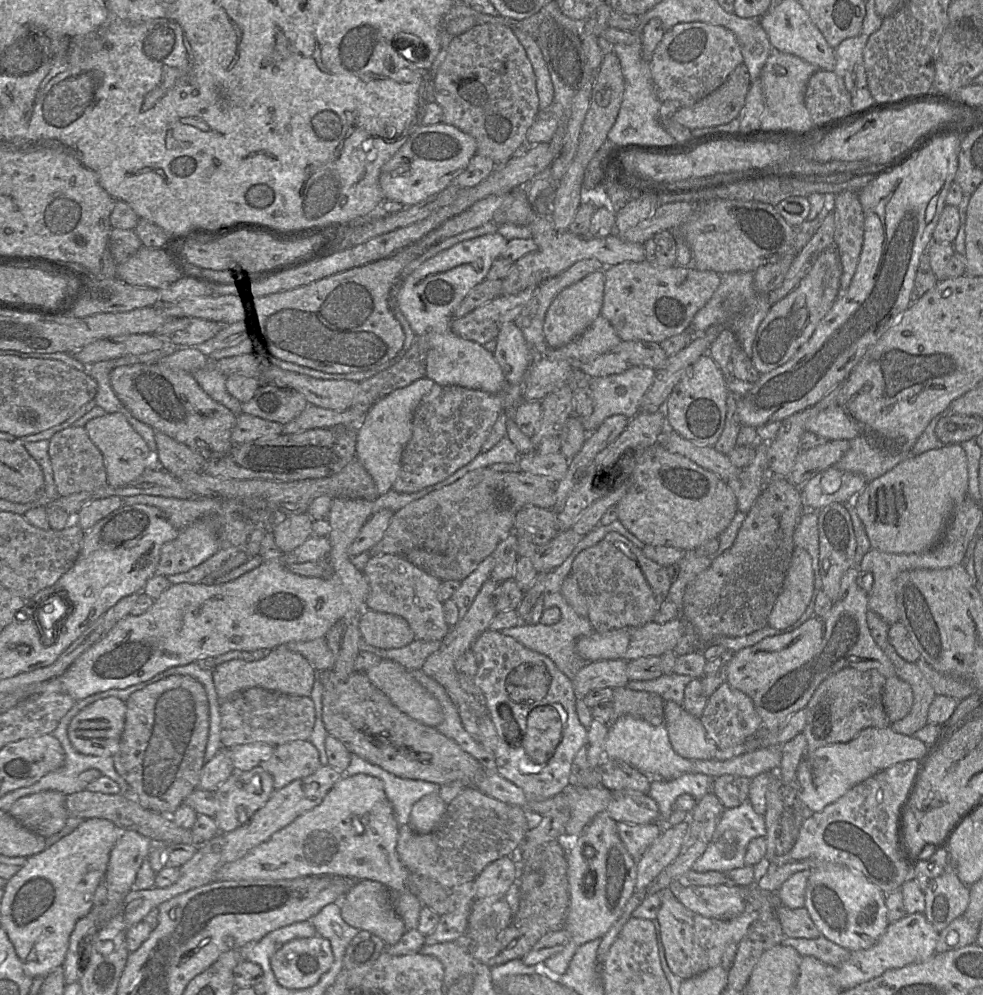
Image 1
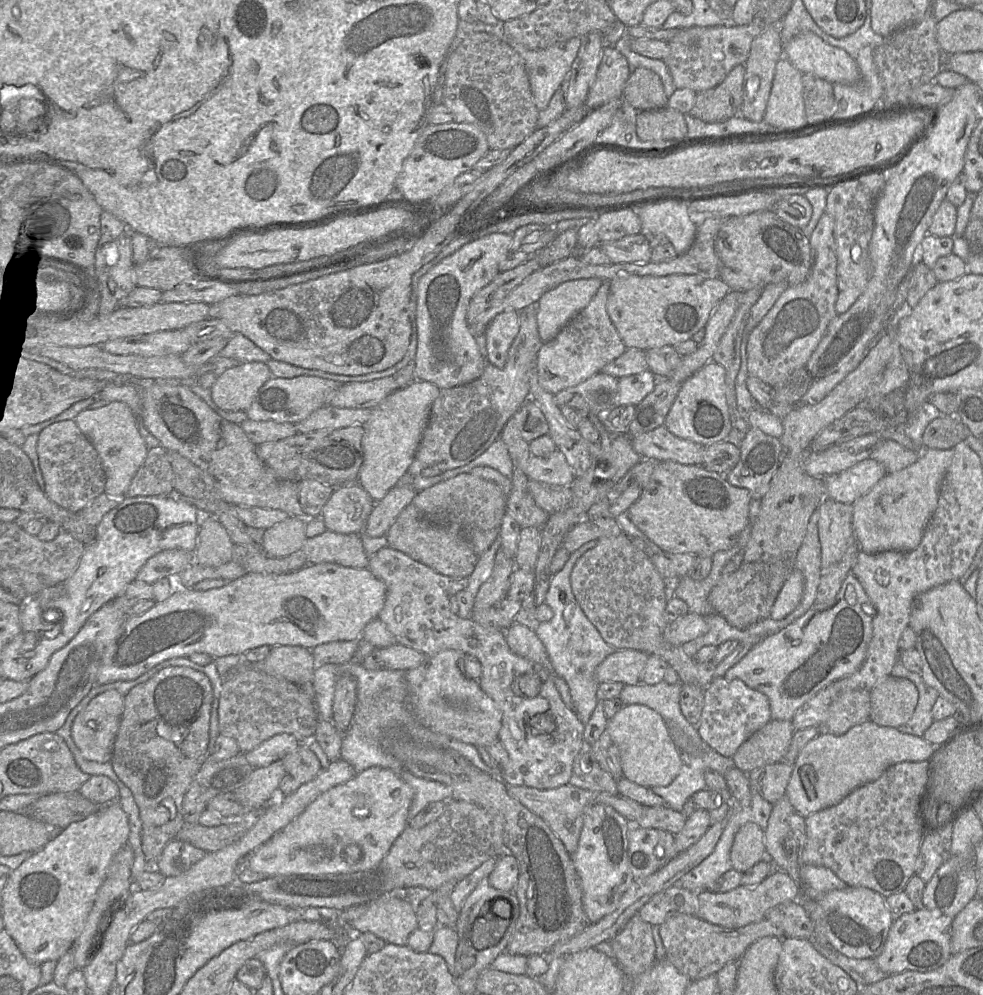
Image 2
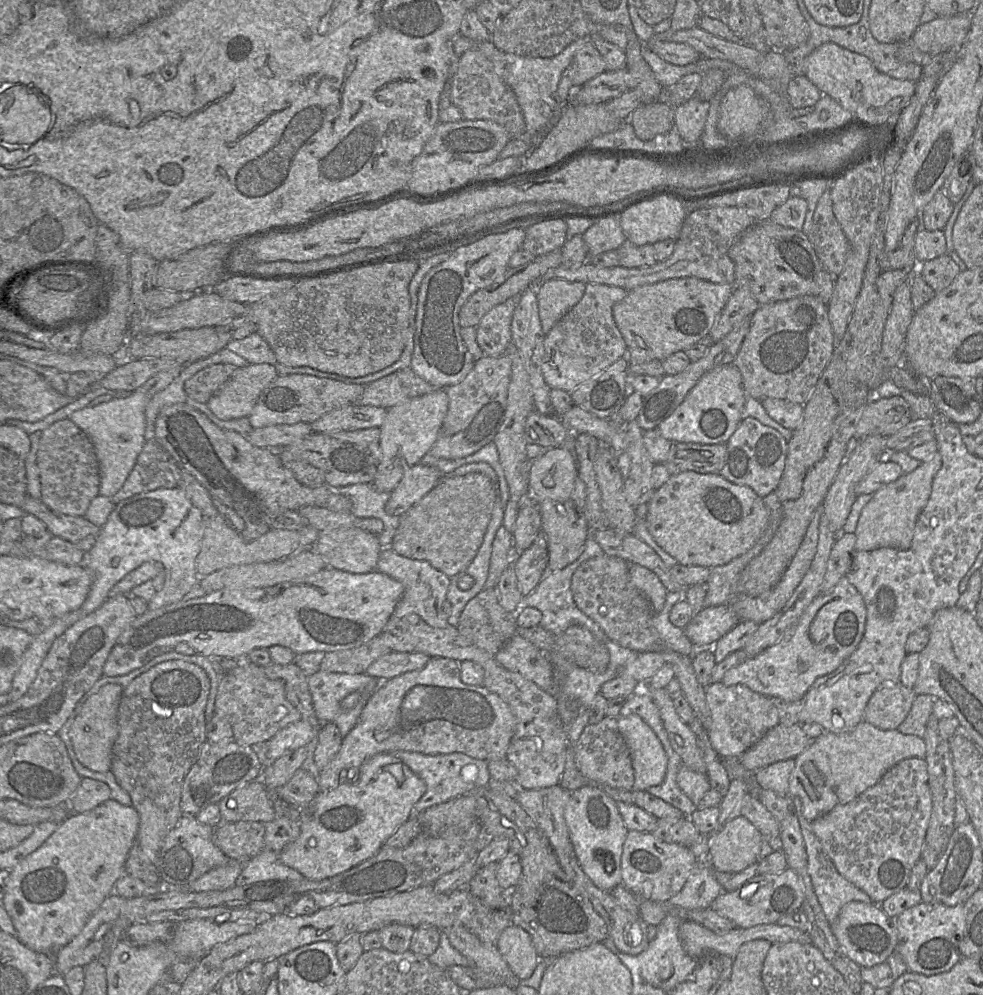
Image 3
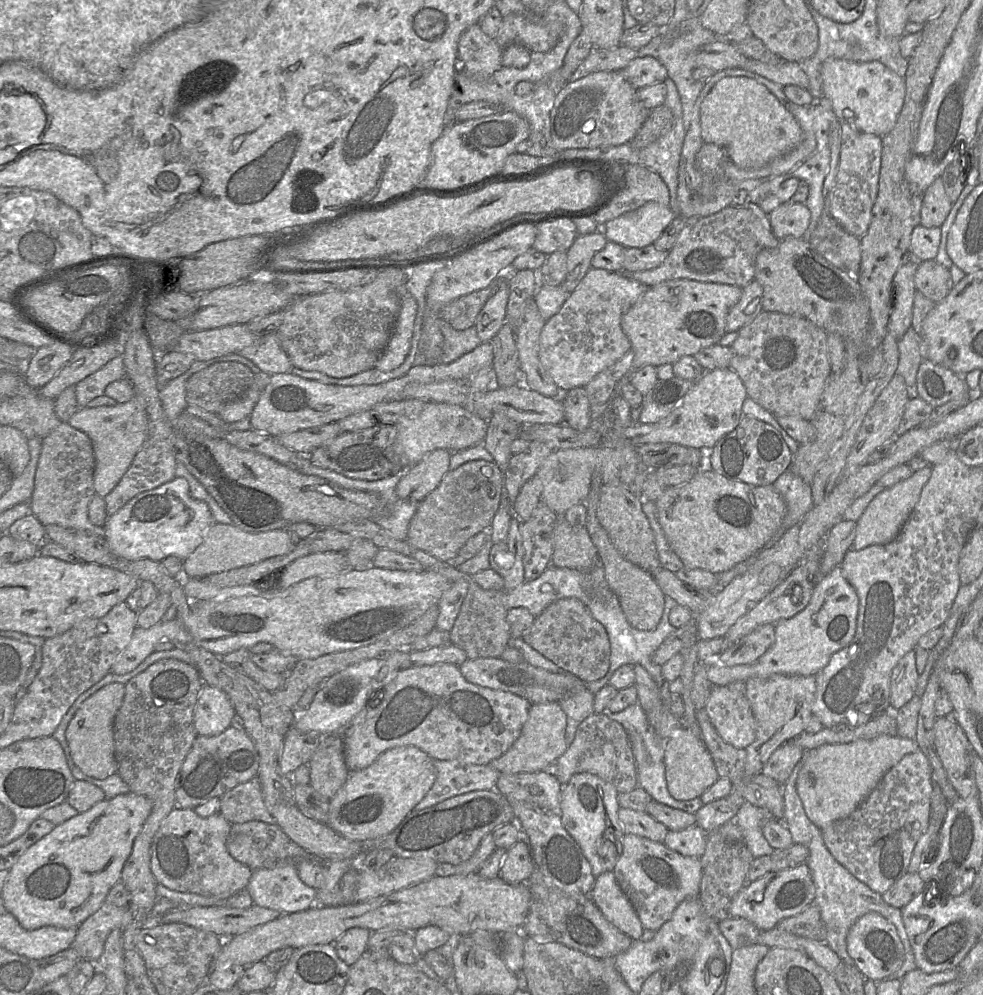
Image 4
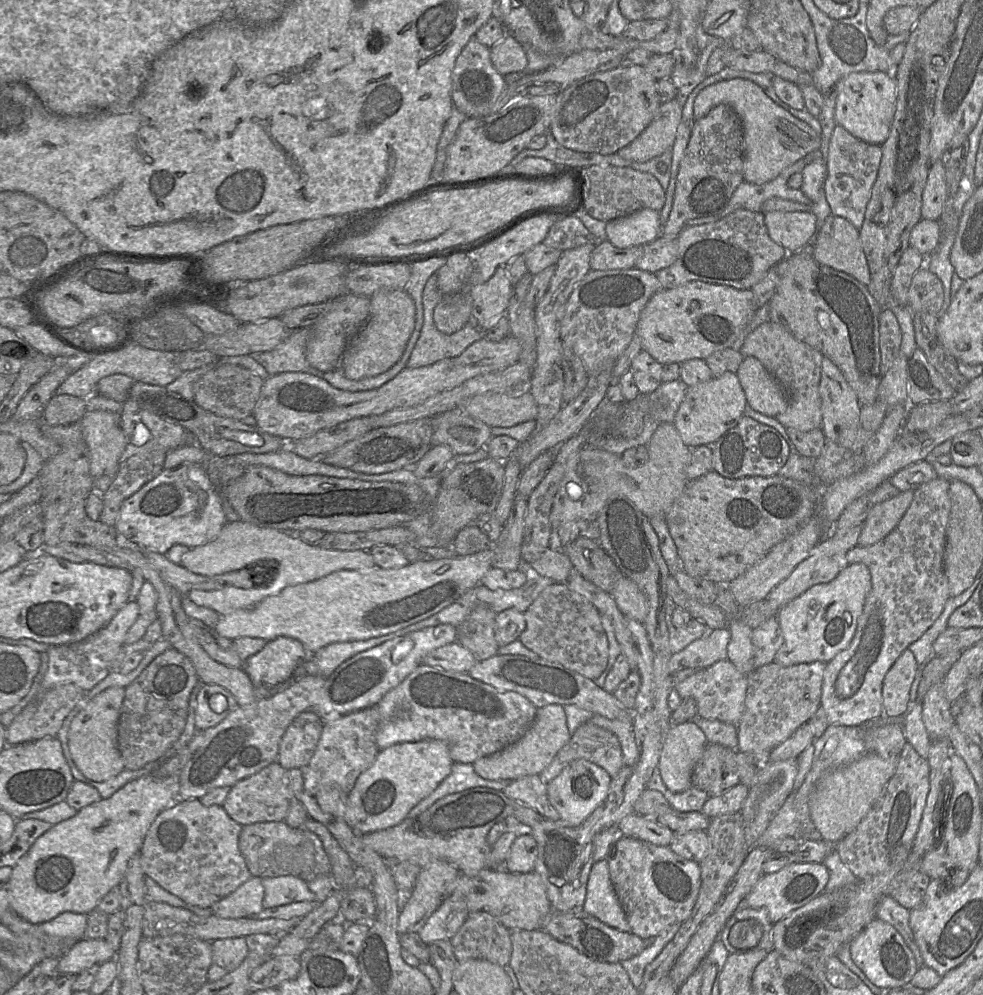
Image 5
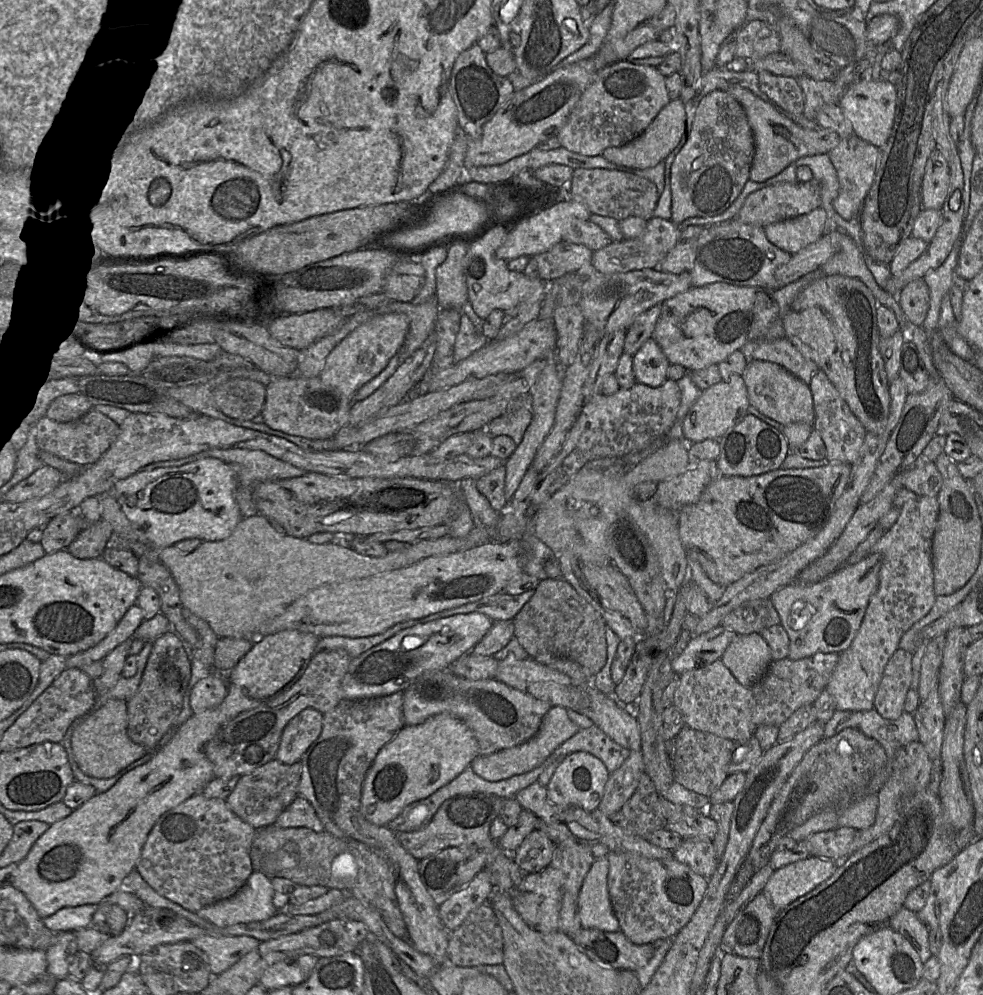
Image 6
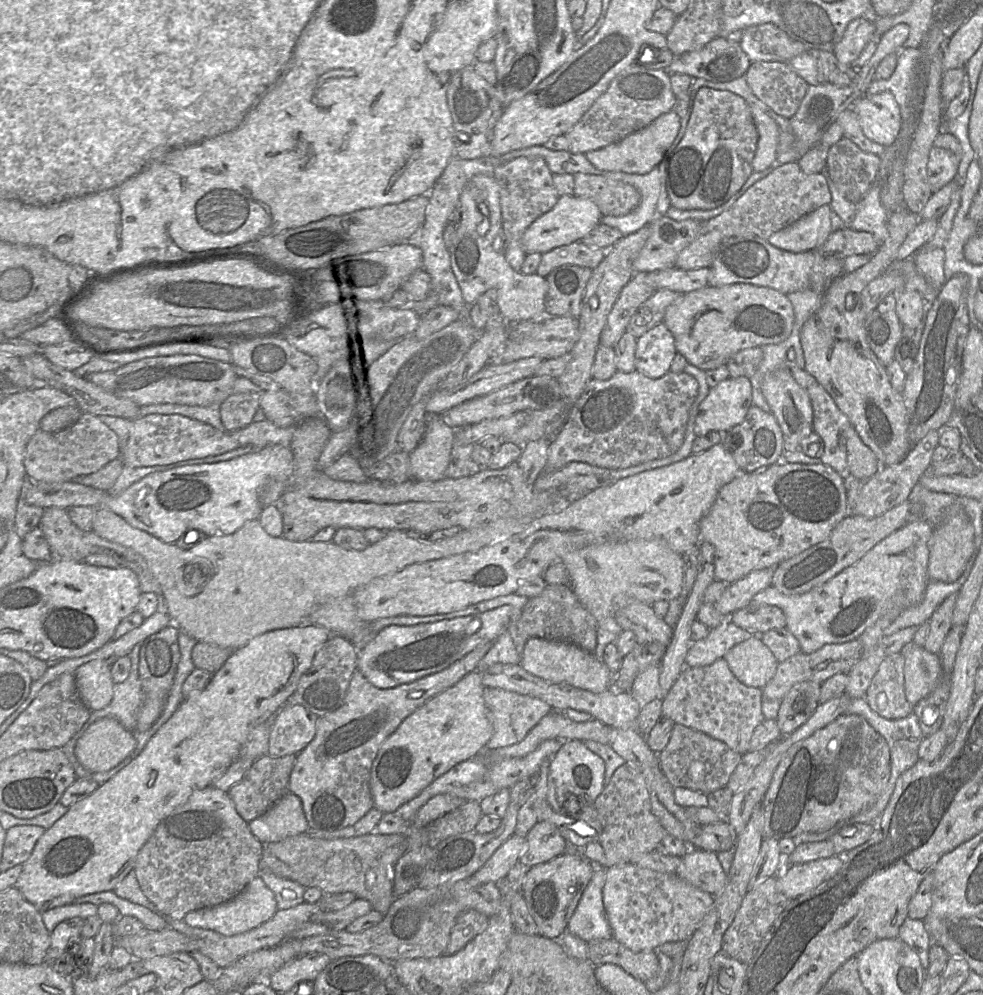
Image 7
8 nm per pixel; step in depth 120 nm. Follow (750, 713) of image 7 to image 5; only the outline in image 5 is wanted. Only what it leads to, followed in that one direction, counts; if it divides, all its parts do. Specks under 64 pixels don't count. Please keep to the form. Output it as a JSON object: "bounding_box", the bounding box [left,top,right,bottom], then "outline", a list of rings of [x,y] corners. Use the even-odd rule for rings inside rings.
{"bounding_box":[673,659,747,726],"outline":[[[723,659],[681,682],[674,683],[673,688],[681,698],[691,697],[696,700],[697,715],[737,726],[744,712],[747,676],[739,672],[729,660]]]}

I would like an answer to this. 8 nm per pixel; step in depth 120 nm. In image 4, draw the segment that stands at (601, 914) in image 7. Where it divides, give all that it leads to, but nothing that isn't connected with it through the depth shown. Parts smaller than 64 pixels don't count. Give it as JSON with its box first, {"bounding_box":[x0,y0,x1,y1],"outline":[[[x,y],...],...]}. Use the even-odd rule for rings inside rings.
{"bounding_box":[590,871,644,941],"outline":[[[605,871],[595,878],[590,899],[603,916],[622,933],[634,941],[641,938],[644,932],[642,923],[612,871]]]}

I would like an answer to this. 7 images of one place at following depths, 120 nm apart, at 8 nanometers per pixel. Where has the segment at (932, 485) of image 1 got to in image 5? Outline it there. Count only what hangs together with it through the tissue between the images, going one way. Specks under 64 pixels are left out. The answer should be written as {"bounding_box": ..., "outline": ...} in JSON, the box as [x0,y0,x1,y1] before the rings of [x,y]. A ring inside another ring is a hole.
{"bounding_box":[858,490,914,546],"outline":[[[914,490],[901,491],[884,502],[873,505],[858,538],[858,546],[870,546],[884,539],[899,523],[909,508]]]}

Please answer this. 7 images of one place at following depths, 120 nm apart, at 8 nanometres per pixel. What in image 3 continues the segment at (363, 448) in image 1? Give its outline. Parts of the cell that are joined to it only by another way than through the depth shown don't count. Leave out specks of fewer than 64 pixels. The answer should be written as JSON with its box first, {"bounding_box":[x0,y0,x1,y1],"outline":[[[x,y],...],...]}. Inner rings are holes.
{"bounding_box":[371,389,449,493],"outline":[[[445,389],[409,399],[387,410],[380,427],[381,459],[374,480],[371,482],[379,492],[390,493],[403,475],[430,451],[437,440],[439,430],[448,411],[449,399]]]}

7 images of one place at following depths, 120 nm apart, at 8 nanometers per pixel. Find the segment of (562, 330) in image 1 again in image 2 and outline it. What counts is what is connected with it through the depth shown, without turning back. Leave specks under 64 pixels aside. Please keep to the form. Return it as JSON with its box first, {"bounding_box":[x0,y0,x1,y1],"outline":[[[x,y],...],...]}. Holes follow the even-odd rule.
{"bounding_box":[537,280,603,342],"outline":[[[603,280],[566,281],[544,293],[537,302],[537,323],[543,342],[554,339],[570,319],[592,300]]]}

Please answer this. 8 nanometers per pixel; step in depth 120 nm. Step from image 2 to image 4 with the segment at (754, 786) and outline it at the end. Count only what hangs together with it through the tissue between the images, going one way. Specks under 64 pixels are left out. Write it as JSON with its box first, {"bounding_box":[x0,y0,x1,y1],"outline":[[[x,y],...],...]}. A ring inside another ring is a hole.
{"bounding_box":[761,741,804,785],"outline":[[[788,741],[768,758],[761,773],[784,785],[795,765],[802,759],[804,750]]]}

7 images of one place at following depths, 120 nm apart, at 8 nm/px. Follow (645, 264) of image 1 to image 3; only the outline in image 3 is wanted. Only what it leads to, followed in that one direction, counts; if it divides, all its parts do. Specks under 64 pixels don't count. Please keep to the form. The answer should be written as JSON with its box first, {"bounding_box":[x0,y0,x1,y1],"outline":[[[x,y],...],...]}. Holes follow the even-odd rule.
{"bounding_box":[613,277,735,365],"outline":[[[695,277],[673,278],[646,284],[628,291],[626,297],[613,306],[614,321],[628,348],[630,365],[639,365],[650,360],[662,361],[677,351],[684,351],[708,335],[735,285],[716,284]]]}

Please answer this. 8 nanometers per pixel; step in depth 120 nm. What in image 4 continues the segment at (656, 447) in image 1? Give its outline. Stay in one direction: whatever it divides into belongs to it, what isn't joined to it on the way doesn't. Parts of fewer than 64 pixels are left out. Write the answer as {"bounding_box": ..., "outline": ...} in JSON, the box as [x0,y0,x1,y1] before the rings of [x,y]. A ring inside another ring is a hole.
{"bounding_box":[654,466,786,575],"outline":[[[703,466],[686,483],[666,488],[654,503],[668,544],[683,566],[703,569],[715,575],[722,574],[762,550],[780,528],[786,512],[785,501],[773,486],[753,486],[732,480],[714,472],[708,466]]]}

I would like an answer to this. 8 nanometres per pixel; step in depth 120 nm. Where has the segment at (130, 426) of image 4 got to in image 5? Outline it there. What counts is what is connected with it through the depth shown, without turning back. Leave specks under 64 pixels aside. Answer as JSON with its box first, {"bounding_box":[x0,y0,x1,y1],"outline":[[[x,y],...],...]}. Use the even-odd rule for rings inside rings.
{"bounding_box":[79,411,126,481],"outline":[[[109,411],[85,412],[79,421],[83,439],[89,451],[89,470],[94,481],[104,475],[114,475],[126,446],[126,436],[121,427],[119,413]]]}

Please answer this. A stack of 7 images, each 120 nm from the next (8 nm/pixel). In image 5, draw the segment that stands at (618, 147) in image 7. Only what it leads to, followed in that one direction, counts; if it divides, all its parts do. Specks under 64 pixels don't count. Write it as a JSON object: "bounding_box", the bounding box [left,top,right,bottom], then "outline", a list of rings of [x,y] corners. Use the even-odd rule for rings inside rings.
{"bounding_box":[616,99,682,162],"outline":[[[678,99],[662,103],[652,122],[616,153],[626,160],[646,162],[672,148],[681,122],[682,109]]]}

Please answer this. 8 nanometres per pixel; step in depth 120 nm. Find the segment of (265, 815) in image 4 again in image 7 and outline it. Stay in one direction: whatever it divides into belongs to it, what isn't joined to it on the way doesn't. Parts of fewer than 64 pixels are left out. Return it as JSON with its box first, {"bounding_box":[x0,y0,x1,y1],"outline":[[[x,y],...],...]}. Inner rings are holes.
{"bounding_box":[227,754,297,823],"outline":[[[289,754],[282,757],[263,755],[253,761],[243,778],[234,784],[227,792],[236,811],[247,823],[264,814],[286,792],[297,754]]]}

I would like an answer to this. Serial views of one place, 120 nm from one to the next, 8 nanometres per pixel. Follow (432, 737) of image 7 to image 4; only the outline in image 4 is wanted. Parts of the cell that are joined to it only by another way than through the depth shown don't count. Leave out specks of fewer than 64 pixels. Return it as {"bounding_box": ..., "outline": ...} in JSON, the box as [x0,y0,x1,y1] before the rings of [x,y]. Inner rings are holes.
{"bounding_box":[326,746,436,840],"outline":[[[415,746],[390,749],[381,754],[368,767],[351,772],[346,783],[330,800],[326,824],[340,835],[351,840],[369,840],[383,837],[392,832],[415,808],[436,780],[434,760]]]}

